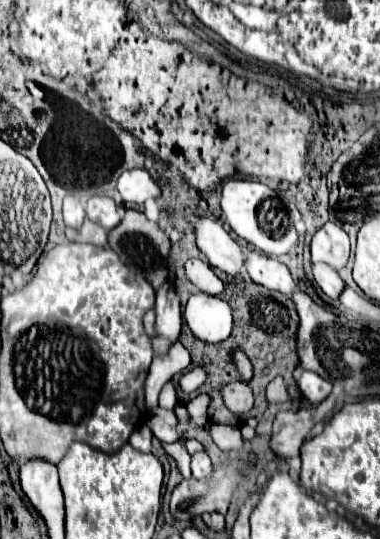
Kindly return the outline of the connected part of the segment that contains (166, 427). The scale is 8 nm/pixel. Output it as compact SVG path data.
M154 410L148 418L148 426L154 432L154 436L158 440L165 443L171 443L178 440L178 432L176 432L176 414L170 410Z

